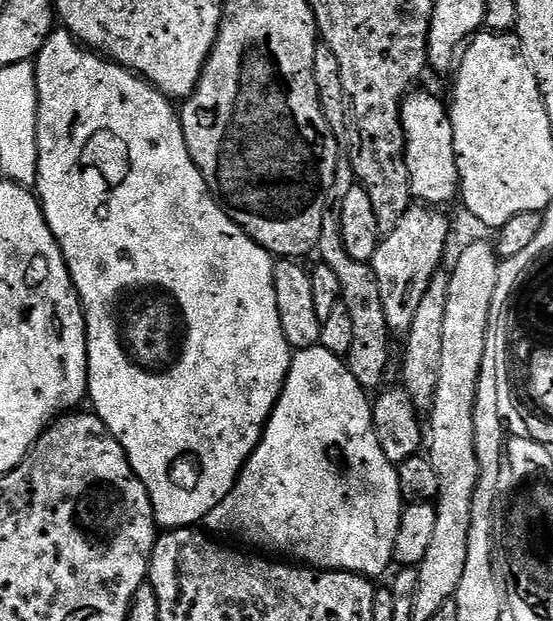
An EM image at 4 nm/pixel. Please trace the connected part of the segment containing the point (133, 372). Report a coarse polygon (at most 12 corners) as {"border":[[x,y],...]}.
{"border":[[65,28],[37,197],[94,414],[194,527],[293,351],[172,99]]}

